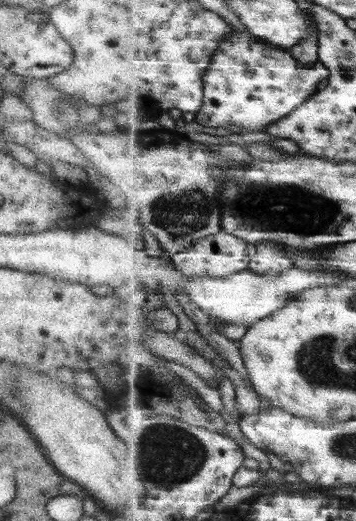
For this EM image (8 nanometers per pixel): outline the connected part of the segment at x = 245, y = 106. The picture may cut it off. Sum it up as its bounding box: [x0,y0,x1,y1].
[196,27,331,134]

